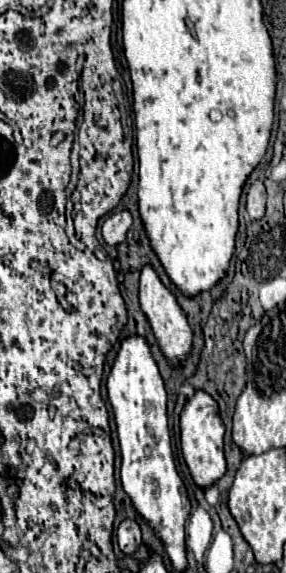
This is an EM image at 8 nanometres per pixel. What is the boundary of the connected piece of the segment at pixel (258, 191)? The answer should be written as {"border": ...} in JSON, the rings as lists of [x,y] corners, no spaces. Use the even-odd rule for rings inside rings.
{"border":[[[256,180],[250,186],[250,190],[248,190],[246,210],[248,210],[252,220],[260,220],[264,216],[264,210],[266,210],[266,188],[264,188],[264,184],[260,180]]]}

